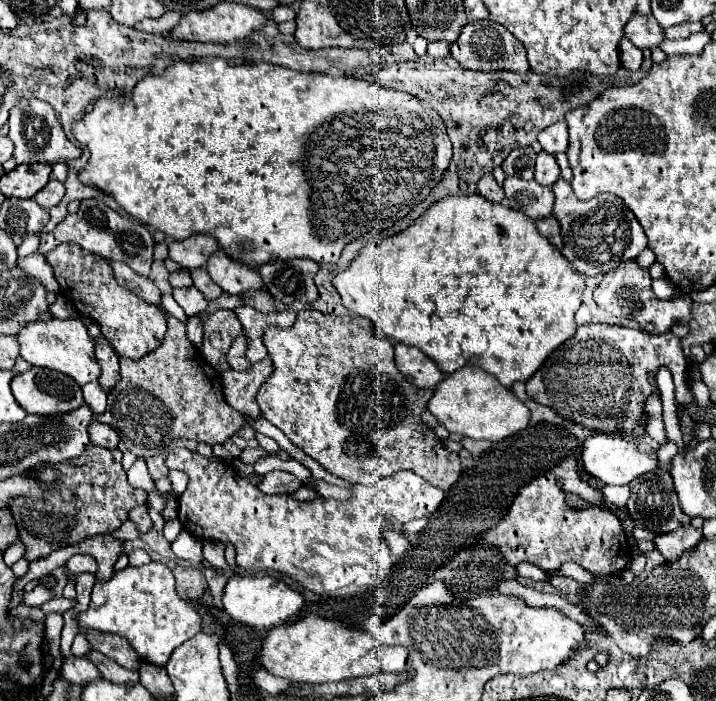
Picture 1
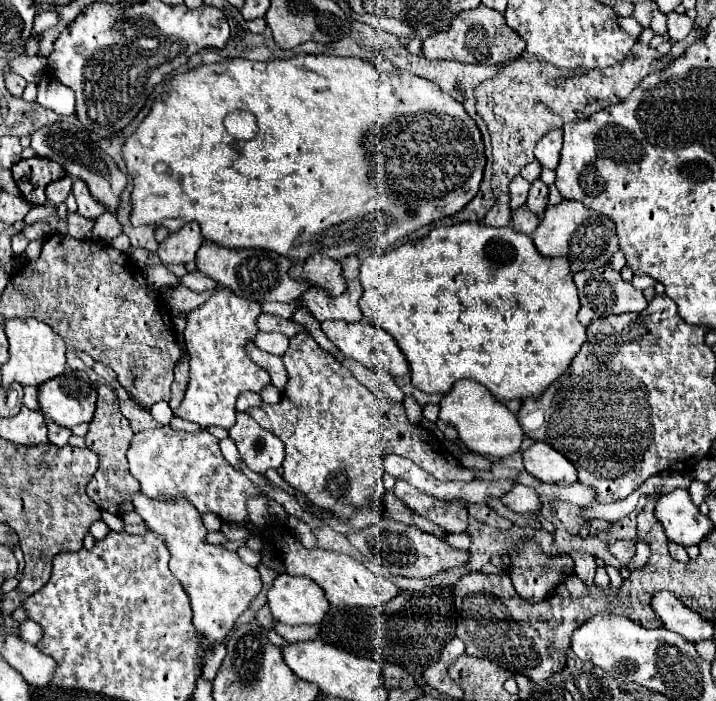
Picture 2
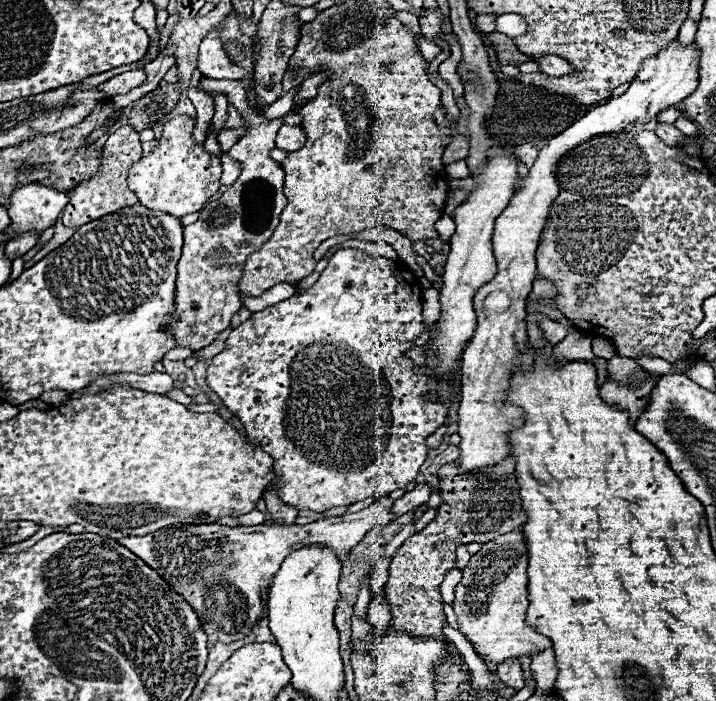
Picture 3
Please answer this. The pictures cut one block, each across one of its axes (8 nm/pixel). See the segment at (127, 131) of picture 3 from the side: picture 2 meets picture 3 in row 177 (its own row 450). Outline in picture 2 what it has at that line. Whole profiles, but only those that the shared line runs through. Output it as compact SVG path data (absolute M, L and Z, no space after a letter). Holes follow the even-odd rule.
M98 384L98 404L96 404L96 414L94 420L90 422L90 430L86 434L86 446L94 450L100 458L100 468L86 486L86 494L102 508L102 510L112 510L112 512L130 512L132 508L132 494L140 490L138 482L132 478L126 462L126 450L130 446L130 440L134 432L130 430L130 422L122 416L120 406L118 406L118 396L116 392L106 386Z

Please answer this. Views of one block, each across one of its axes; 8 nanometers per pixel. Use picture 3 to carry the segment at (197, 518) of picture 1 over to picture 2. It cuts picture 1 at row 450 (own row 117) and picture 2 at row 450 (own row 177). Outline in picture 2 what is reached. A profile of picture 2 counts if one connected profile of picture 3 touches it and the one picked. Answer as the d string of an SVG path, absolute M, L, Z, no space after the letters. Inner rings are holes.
M170 426L144 430L132 438L128 464L146 496L158 500L176 500L176 496L184 496L202 516L216 514L222 522L248 526L248 500L262 496L262 490L252 480L224 460L218 438L214 438L208 430L200 430L196 434L180 432Z

